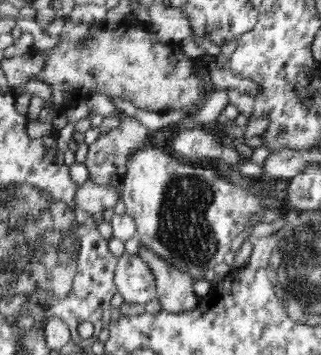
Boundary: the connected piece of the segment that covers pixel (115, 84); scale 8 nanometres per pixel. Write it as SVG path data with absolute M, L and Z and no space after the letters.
M67 21L64 27L64 31L62 31L60 35L60 43L54 47L54 49L50 49L50 51L46 51L46 56L48 59L44 61L44 69L38 72L38 80L48 84L50 89L52 90L52 100L54 103L59 106L64 106L64 108L76 107L78 104L88 101L90 97L94 94L104 94L108 98L116 98L116 100L123 100L129 103L132 103L134 107L138 109L145 109L148 111L156 111L160 113L166 113L166 111L174 111L175 109L188 108L192 109L193 112L188 115L192 115L198 111L195 110L198 107L198 104L202 100L202 85L204 85L204 81L202 79L198 79L194 73L192 73L192 61L190 61L190 57L186 57L186 55L182 55L182 53L178 53L176 49L172 49L172 47L168 47L168 45L162 45L162 43L158 42L156 35L154 32L150 30L149 27L139 27L139 25L130 25L128 28L124 28L123 26L119 26L114 31L102 31L102 33L89 33L90 27L85 24L74 24L70 21Z

